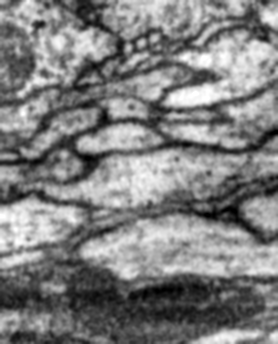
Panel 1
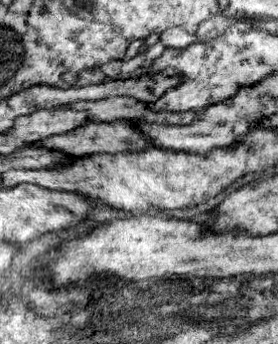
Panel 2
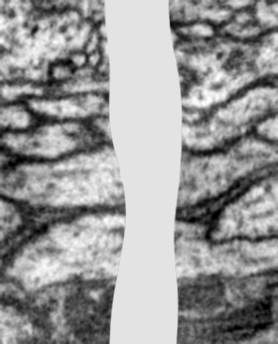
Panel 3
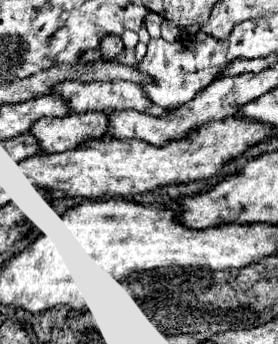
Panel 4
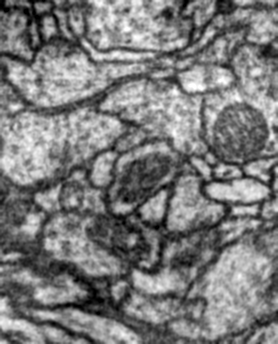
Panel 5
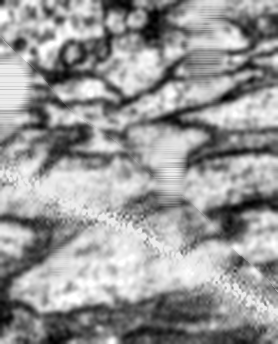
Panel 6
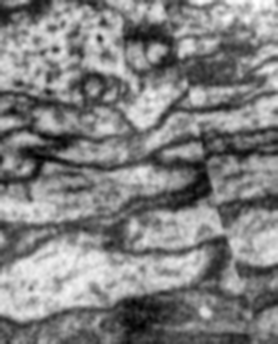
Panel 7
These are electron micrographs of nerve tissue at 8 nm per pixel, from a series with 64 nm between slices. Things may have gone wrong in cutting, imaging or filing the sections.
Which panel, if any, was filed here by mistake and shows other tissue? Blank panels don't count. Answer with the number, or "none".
5

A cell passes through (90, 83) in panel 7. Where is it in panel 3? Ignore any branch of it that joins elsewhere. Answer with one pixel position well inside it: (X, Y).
(63, 71)

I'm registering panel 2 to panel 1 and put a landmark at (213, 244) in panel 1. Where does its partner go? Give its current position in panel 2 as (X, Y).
(208, 244)

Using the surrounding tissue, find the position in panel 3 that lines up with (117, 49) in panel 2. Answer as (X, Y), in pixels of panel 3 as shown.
(82, 40)

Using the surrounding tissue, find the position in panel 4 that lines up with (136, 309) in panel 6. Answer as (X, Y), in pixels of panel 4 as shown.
(128, 283)

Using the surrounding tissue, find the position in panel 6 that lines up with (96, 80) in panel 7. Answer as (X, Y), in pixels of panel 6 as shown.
(74, 45)

